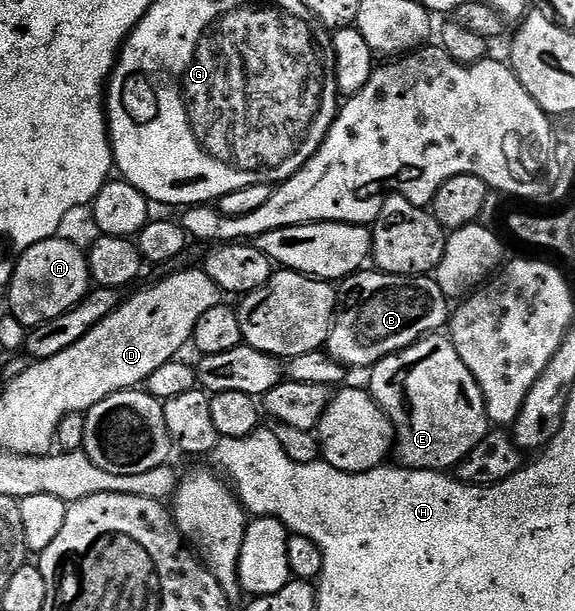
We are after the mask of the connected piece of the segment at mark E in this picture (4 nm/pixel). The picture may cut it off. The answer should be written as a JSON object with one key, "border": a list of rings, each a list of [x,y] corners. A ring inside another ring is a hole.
{"border":[[[432,334],[425,336],[415,344],[410,344],[410,346],[402,348],[399,352],[394,352],[391,356],[385,357],[384,360],[374,365],[370,369],[369,375],[371,375],[371,384],[369,383],[370,394],[375,399],[376,404],[381,406],[383,413],[391,420],[391,427],[393,429],[393,456],[394,459],[399,459],[396,461],[402,467],[429,470],[430,472],[443,472],[444,470],[454,469],[487,436],[489,421],[487,411],[485,410],[485,398],[481,394],[481,386],[477,386],[473,374],[469,374],[469,366],[465,366],[465,362],[461,362],[461,354],[457,354],[453,342],[446,335]]]}

